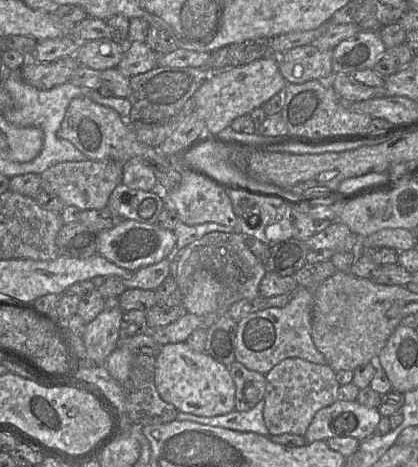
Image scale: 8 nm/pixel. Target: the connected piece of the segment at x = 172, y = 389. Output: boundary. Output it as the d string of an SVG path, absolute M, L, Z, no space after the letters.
M184 342L161 345L155 357L155 387L160 397L178 411L201 417L213 417L235 410L235 385L228 366L217 362L205 352L196 352Z

